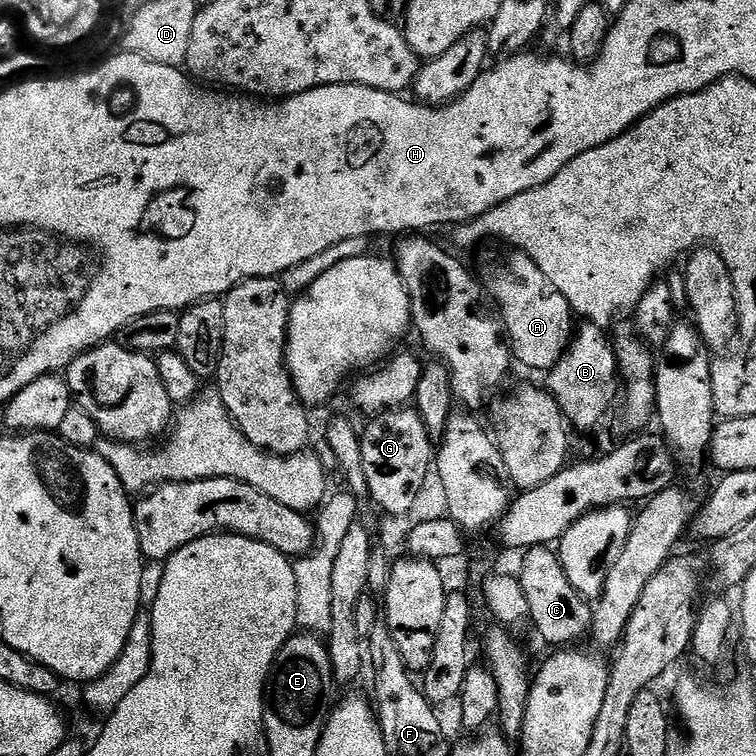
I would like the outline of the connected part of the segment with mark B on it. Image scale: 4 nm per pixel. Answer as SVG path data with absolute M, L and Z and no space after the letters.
M581 323L575 329L560 361L547 369L547 391L552 393L564 419L573 429L581 428L582 431L588 432L591 428L598 427L607 418L612 403L615 400L617 403L618 393L622 388L618 379L618 352L615 347L608 345L608 335L609 333L597 324Z

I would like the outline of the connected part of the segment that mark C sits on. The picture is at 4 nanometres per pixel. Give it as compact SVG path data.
M541 546L527 549L523 553L524 561L520 564L518 579L522 594L526 594L528 620L536 627L536 632L552 646L572 646L589 635L592 627L593 605L583 600L570 586L566 570L560 565L560 557L551 547Z

